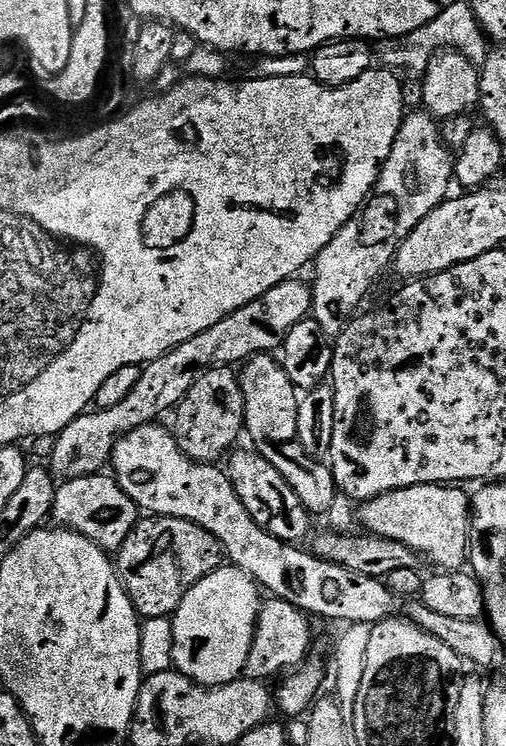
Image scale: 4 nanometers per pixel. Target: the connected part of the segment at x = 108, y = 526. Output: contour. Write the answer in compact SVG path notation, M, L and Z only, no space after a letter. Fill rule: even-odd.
M97 474L66 480L59 486L61 488L57 490L56 496L51 497L51 519L59 527L70 528L73 532L90 538L90 542L109 554L119 552L122 542L126 542L138 519L136 504L130 494L122 490L119 479L108 474Z

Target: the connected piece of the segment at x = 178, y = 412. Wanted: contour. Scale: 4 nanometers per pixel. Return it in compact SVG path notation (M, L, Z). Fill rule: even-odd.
M232 366L208 368L196 377L186 398L174 409L178 446L191 460L210 464L227 457L237 447L236 439L245 431L243 390L237 369Z

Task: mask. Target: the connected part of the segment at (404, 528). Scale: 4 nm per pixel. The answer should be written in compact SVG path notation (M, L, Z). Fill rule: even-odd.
M423 484L399 488L396 491L386 492L375 496L370 500L363 501L358 508L358 520L360 520L367 533L373 536L390 538L392 541L402 542L410 546L416 552L423 555L430 554L435 567L443 571L457 571L463 567L463 560L468 556L470 546L471 529L471 499L469 493L462 491L461 487L453 485Z

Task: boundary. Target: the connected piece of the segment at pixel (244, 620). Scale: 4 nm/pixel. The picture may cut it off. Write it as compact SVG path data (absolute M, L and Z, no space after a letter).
M221 566L199 580L171 617L175 671L206 688L241 679L261 603L262 592L256 581L235 566Z

